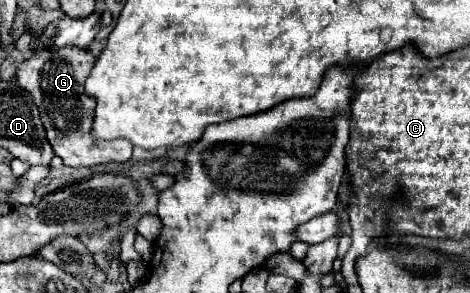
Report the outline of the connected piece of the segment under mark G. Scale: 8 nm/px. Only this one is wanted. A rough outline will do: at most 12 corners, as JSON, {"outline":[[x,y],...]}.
{"outline":[[65,46],[17,70],[65,166],[127,162],[127,140],[91,138],[95,58]]}

